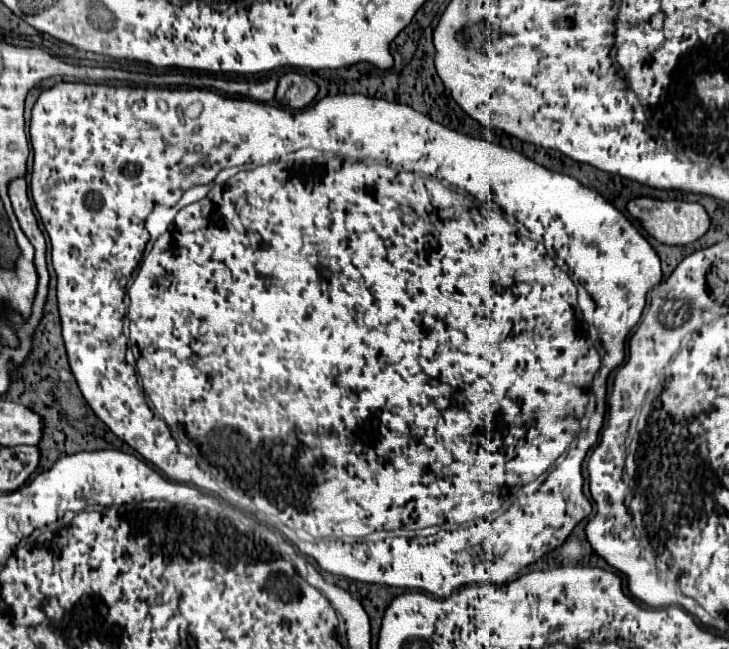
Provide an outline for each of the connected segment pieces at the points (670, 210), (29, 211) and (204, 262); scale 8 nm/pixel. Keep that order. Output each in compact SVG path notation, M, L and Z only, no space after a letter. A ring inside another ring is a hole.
M637 197L627 203L627 211L633 219L641 223L641 227L665 245L689 245L703 237L711 225L711 217L699 203L687 201L661 201L653 197Z
M15 179L9 185L9 197L15 209L15 215L21 223L23 233L27 235L27 239L33 243L35 247L35 261L45 261L45 253L47 253L47 243L45 243L45 235L41 233L37 219L33 215L33 207L27 195L27 183L25 179Z
M71 81L71 83L57 83L57 85L55 85L55 87L51 87L51 89L47 89L47 91L43 91L43 93L41 93L41 95L39 95L39 99L37 99L37 103L35 103L35 107L33 107L33 117L31 117L31 127L29 127L29 137L31 137L31 145L33 145L33 151L35 151L35 159L33 159L33 173L31 173L31 195L33 195L33 201L35 201L35 207L37 207L37 211L39 211L39 215L41 215L41 221L43 221L43 225L45 225L45 229L47 229L47 235L49 235L49 239L51 239L51 247L53 247L53 249L51 249L51 259L53 259L53 267L55 267L55 273L57 273L57 299L59 299L59 315L61 315L61 327L62 327L62 331L61 331L61 333L62 333L62 337L63 337L63 341L64 341L64 345L65 345L65 349L67 349L67 359L69 359L69 367L71 367L71 371L73 371L73 373L75 373L75 377L77 377L77 385L79 385L79 387L81 387L81 393L83 393L83 397L85 397L85 401L87 401L87 405L89 405L89 407L91 407L91 409L93 409L93 411L95 411L95 415L99 415L99 419L101 419L101 421L103 421L103 423L105 423L105 425L107 425L107 427L109 427L109 429L111 429L111 431L113 431L113 433L115 433L115 435L117 435L117 437L119 437L119 439L123 439L123 441L125 441L125 443L127 443L127 445L131 445L131 447L133 447L133 449L135 449L135 451L139 451L139 453L141 453L141 455L143 455L143 459L147 459L147 461L149 461L149 463L153 463L153 465L155 465L155 467L157 467L157 469L159 469L159 471L163 471L163 473L165 473L165 475L167 475L167 477L169 477L169 479L175 479L175 481L185 481L185 483L191 483L191 485L197 485L197 487L201 487L201 489L207 489L207 491L215 491L215 493L219 493L219 495L221 495L221 497L223 497L223 499L225 499L225 501L227 501L227 499L231 499L231 501L229 501L229 503L231 503L231 505L235 505L235 507L239 507L239 509L245 509L245 511L247 511L247 501L249 501L249 507L253 507L253 509L255 509L255 511L257 511L257 513L263 513L263 515L271 515L271 517L279 517L279 513L281 513L281 507L285 507L285 503L289 503L289 505L297 505L297 507L293 507L293 511L297 511L297 523L301 523L301 529L303 529L303 531L307 531L307 533L309 533L309 535L311 535L311 537L315 537L315 539L319 539L319 541L315 541L315 543L309 543L309 541L303 541L303 539L299 539L299 537L297 537L297 533L295 533L295 529L291 529L291 527L287 527L287 529L285 529L285 535L287 535L287 537L289 537L289 539L291 539L291 541L293 541L293 543L295 543L295 545L297 545L297 547L299 547L299 551L301 551L301 553L303 553L303 555L307 555L307 557L313 557L313 559L315 559L315 561L317 561L317 563L319 563L319 567L321 567L321 569L323 569L323 571L327 571L327 573L333 573L333 575L341 575L341 577L349 577L349 579L355 579L355 581L363 581L363 583L381 583L381 585L383 585L383 583L385 583L385 585L391 585L391 587L405 587L405 589L419 589L419 591L425 591L425 593L431 593L431 595L435 595L435 597L449 597L449 595L451 595L451 593L453 593L453 591L455 591L455 589L459 589L459 587L463 587L463 585L485 585L485 583L495 583L495 585L501 585L501 583L505 583L505 581L509 581L509 579L513 579L513 577L515 577L515 575L517 575L517 573L519 573L519 571L521 571L521 569L523 569L523 567L527 567L527 565L531 565L531 563L533 563L533 561L537 561L537 559L541 559L541 557L543 557L543 555L545 555L545 553L549 553L549 551L553 551L553 549L555 549L555 547L559 547L559 545L561 545L561 543L563 543L563 541L565 541L565 539L567 539L567 535L569 535L569 533L571 533L571 531L573 531L573 527L575 527L575 525L577 525L577 523L579 523L579 521L581 521L581 519L585 519L585 517L587 517L587 515L589 515L589 513L591 513L591 503L589 503L589 499L587 499L587 497L585 497L585 495L583 495L583 475L579 475L579 471L581 471L581 463L583 463L583 459L585 459L585 455L587 455L587 451L589 451L589 449L591 449L591 447L593 447L593 445L595 445L595 441L597 441L597 437L599 437L599 429L601 429L601 425L603 425L603 417L605 417L605 393L607 393L607 387L605 387L605 385L607 385L607 377L609 377L609 373L611 373L611 371L613 371L613 369L615 369L615 367L617 367L617 365L621 365L621 363L623 363L623 359L625 359L625 351L623 351L623 349L625 349L625 339L627 339L627 335L629 335L629 333L631 333L631 331L633 331L633 327L635 327L635 325L637 325L637 321L639 321L639 317L641 317L641 311L643 311L643 307L645 307L645 297L647 297L647 293L649 293L649 289L653 289L653 287L655 287L655 285L657 285L657 283L659 283L659 281L661 281L661 263L659 263L659 257L657 257L657 253L655 253L655 249L653 249L653 247L651 247L651 245L649 245L649 243L647 243L647 239L645 239L645 237L643 237L643 235L641 235L641 233L639 233L639 231L637 231L637 229L635 229L635 227L633 227L633 225L631 225L631 221L629 221L629 219L627 219L627 217L625 217L625 215L621 215L621 212L620 212L620 211L617 211L617 209L615 209L615 207L613 207L613 205L611 205L611 203L607 203L607 201L605 201L605 199L603 199L603 197L601 197L601 195L599 195L599 193L595 193L595 191L593 191L593 189L587 189L587 187L583 187L583 185L581 185L581 183L579 183L579 181L575 181L575 179L573 179L573 177L569 177L569 175L561 175L561 173L553 173L553 171L549 171L549 169L545 169L545 167L541 167L541 165L537 165L537 163L535 163L535 161L531 161L531 159L527 159L527 157L525 157L525 155L521 155L521 153L517 153L517 151L513 151L513 149L509 149L509 148L505 148L505 147L501 147L501 145L495 145L495 143L491 143L491 141L485 141L485 139L473 139L473 137L467 137L467 135L463 135L463 133L457 133L457 131L453 131L453 129L447 129L447 127L443 127L443 125L441 125L441 123L437 123L437 121L433 121L433 119L429 119L429 117L425 117L425 115L423 115L423 113L419 113L419 111L415 111L415 109L413 109L413 107L409 107L409 105L401 105L401 103L389 103L389 101L385 101L385 99L371 99L371 97L365 97L365 95L335 95L335 97L325 97L325 99L321 99L321 101L319 101L319 103L317 103L317 105L313 105L313 107L309 107L309 109L303 109L303 111L285 111L285 109L277 109L277 107L273 107L273 105L267 105L267 103L257 103L257 101L251 101L251 99L237 99L237 97L225 97L225 95L219 95L219 93L215 93L215 91L209 91L209 89L173 89L173 87L163 87L163 89L161 89L161 87L145 87L145 89L143 89L143 87L127 87L127 85L119 85L119 87L113 87L113 85L93 85L93 83L77 83L77 81ZM195 147L197 147L197 149L199 149L199 155L201 155L201 159L199 159L199 161L197 161L197 163L195 163L195 165L193 165L193 167L187 167L187 165L185 165L185 163L183 163L183 155L185 155L185 153L189 153L189 151L197 151L197 149L195 149ZM243 161L245 161L245 165L256 165L256 167L255 167L255 168L253 168L253 169L251 169L251 170L244 170L244 169L243 169L243 170L240 170L240 171L239 171L239 172L237 172L237 173L236 173L236 174L235 174L235 175L234 175L234 176L232 176L232 177L231 177L231 178L230 178L230 179L228 179L228 181L227 181L227 182L226 182L226 183L225 183L225 185L215 185L215 189L211 189L211 193L209 193L209 195L207 195L207 197L205 197L205 199L201 199L201 201L197 201L197 203L191 203L191 205L189 205L189 207L185 207L185 209L181 209L181 211L179 211L179 213L177 213L177 217L175 217L175 215L176 215L176 211L173 211L173 210L170 210L170 209L169 209L169 208L166 208L166 207L173 207L173 205L175 205L175 203L177 203L177 199L179 199L179 197L181 197L181 195L183 195L183 191L187 191L187 189L189 189L189 187L191 187L191 185L193 185L193 179L201 179L201 175L213 175L213 171L220 171L220 172L222 172L222 171L223 171L223 170L224 170L224 169L227 169L227 168L225 168L225 167L229 167L229 168L232 168L232 167L243 167ZM531 231L533 231L533 233L535 233L535 235L537 235L537 237L539 237L539 239L541 239L541 241L543 241L543 243L544 243L544 245L543 245L543 243L541 243L541 241L537 241L537 239L533 239L533 237L531 237L531 235L533 235L533 233L531 233ZM143 251L144 251L144 252L146 252L146 253L144 253L144 255L147 255L147 254L148 254L148 253L149 253L149 252L150 252L150 251L151 251L151 253L149 253L149 255L147 255L147 257L145 257L145 263L141 263L141 267L139 267L139 269L138 269L138 271L137 271L137 275L136 275L136 277L135 277L135 279L134 279L134 281L133 281L133 283L132 283L132 285L131 285L131 286L130 286L130 287L129 287L129 288L128 288L128 291L127 291L127 279L129 279L129 277L131 277L131 275L133 275L133 271L135 271L135 269L137 269L137 265L139 265L139 261L141 261L141 257L143 257ZM126 293L127 293L127 294L128 294L128 296L129 296L129 298L130 298L130 300L131 300L131 301L130 301L130 305L129 305L129 309L128 309L128 317L129 317L129 318L128 318L128 317L127 317L127 316L126 316L126 315L127 315L127 307L126 307L126 305L125 305L125 298L126 298ZM579 309L580 309L580 312L581 312L581 314L582 314L582 316L583 316L583 317L582 317L582 318L583 318L583 320L584 320L584 322L586 322L586 324L588 324L588 322L592 322L592 324L593 324L593 325L594 325L594 326L595 326L595 327L596 327L596 328L597 328L597 329L599 329L599 331L601 331L601 343L603 343L603 349L605 349L605 357L603 357L603 359L601 359L601 369L599 369L599 371L597 371L597 353L595 353L595 347L593 347L593 343L591 343L591 341L589 341L589 337L587 337L587 329L585 329L585 325L583 325L583 329L581 329L581 325L579 325ZM591 381L593 381L593 391L595 391L595 393L594 393L594 401L592 401L592 400L590 400L590 403L589 403L589 387L591 387ZM501 397L507 397L507 399L511 399L511 401L513 401L513 403L515 403L515 405L517 405L517 413L515 413L515 419L509 419L509 417L505 417L505 413L503 413L503 411L501 411L501 405L499 405L499 401L501 401ZM279 491L285 491L285 495L291 495L291 491L293 491L293 499L283 499L283 493L279 493Z

